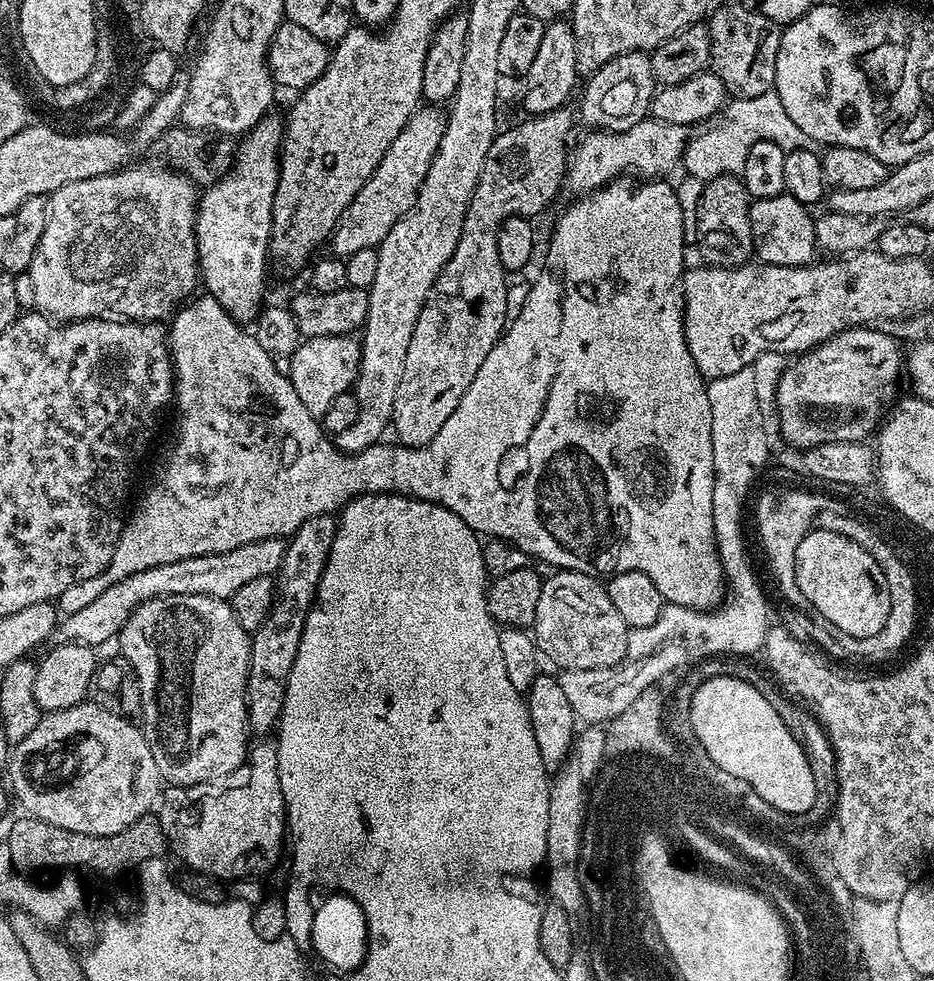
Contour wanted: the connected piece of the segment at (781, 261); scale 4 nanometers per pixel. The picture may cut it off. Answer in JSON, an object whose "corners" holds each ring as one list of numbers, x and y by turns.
{"corners":[[781,194,775,196,774,198,762,198,761,200,752,200,748,206,748,214,750,216,750,234,752,235,752,251,754,253,755,259,761,264,777,264,778,266,790,266,791,268,803,268,811,263,813,263,814,257,812,255,817,255,818,249,816,246,816,235,814,234,814,220,810,215,808,217,809,209,805,205,800,204,796,201,793,196,787,194]]}

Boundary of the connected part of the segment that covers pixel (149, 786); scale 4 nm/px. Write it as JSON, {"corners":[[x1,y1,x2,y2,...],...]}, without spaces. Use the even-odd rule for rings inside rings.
{"corners":[[91,702,75,704,41,718,26,738,15,741,8,757,6,775,12,783,10,792,15,803,17,800,31,819,46,822,52,828,90,836,118,834,138,818,151,813,156,791,162,785,160,771,143,731,133,721,110,714,110,710]]}

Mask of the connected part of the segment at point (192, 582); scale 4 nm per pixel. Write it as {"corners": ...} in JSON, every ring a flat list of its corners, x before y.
{"corners":[[283,539,259,540,253,544,243,544,229,552,210,552,206,556,195,556,178,562,166,562,162,566,150,566,138,574,130,574,126,578,109,583,109,588,104,588,89,604,81,606,77,612,72,612,68,617,59,621,58,627,52,633,50,640,53,645,57,644,87,644,97,646,104,644,107,640,115,641,120,631,126,626,132,611,140,604,150,602,159,596,217,596,219,600,228,600,241,586,254,578,272,576,279,572,280,563,284,557,286,544]]}

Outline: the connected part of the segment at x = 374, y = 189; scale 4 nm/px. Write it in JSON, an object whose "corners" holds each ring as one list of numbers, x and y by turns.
{"corners":[[436,106,417,107,416,113,406,122,402,134,394,138,394,146,386,150,386,158,378,162,378,170,358,190,354,202,340,215,340,221,330,237,331,251,337,257,347,258,358,250,379,249,380,243,390,234,393,226,416,204,416,195,430,170,430,162,442,142,446,116]]}

